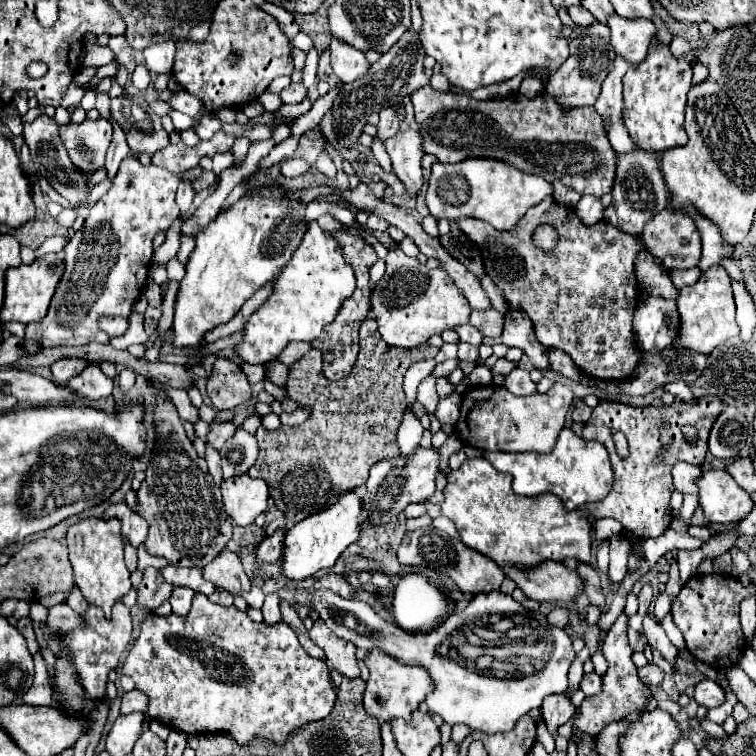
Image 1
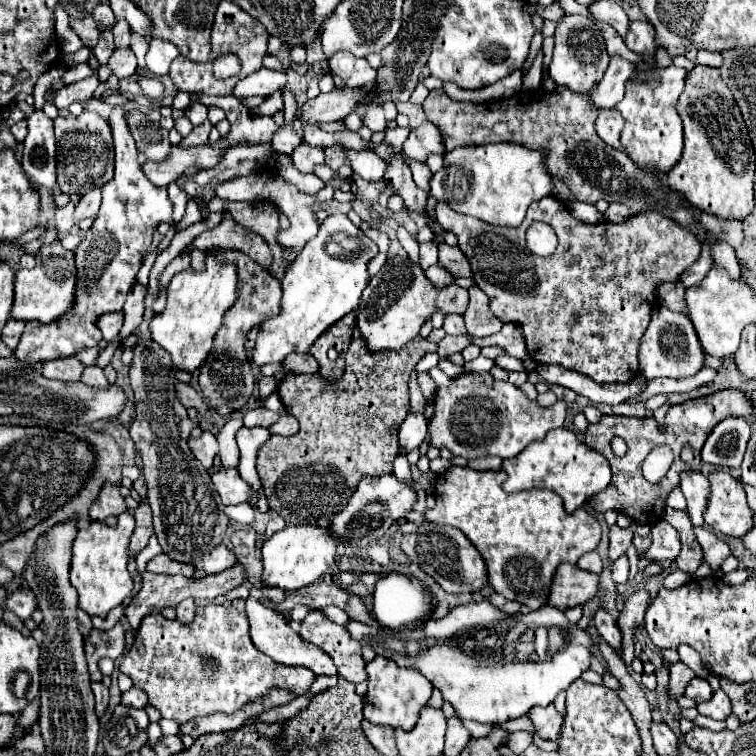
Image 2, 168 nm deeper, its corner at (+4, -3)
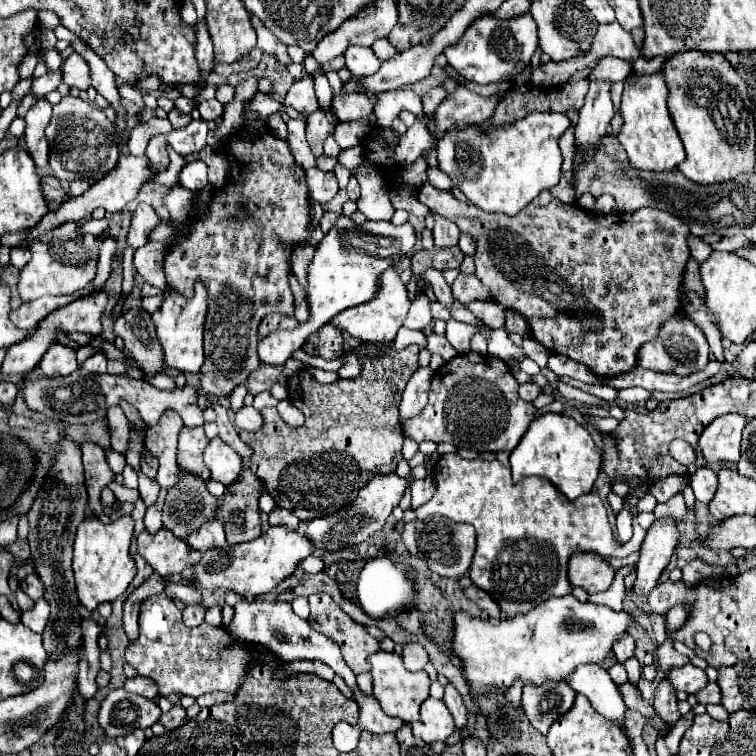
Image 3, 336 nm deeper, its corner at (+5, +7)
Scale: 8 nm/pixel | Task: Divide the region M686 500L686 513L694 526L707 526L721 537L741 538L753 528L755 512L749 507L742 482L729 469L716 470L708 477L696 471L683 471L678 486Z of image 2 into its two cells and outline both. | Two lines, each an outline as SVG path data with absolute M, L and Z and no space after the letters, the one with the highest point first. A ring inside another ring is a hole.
M729 469L708 475L710 499L704 514L704 524L721 537L741 538L753 528L755 512L749 507L742 482Z
M683 471L678 486L686 500L686 513L694 526L704 526L704 514L710 499L708 477L696 471Z

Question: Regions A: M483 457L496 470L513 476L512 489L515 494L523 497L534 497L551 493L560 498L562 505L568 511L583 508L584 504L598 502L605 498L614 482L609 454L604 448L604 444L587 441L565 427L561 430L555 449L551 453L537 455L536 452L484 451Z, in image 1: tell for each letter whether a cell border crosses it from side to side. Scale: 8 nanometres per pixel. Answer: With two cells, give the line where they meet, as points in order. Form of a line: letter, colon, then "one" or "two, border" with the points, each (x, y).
A: one

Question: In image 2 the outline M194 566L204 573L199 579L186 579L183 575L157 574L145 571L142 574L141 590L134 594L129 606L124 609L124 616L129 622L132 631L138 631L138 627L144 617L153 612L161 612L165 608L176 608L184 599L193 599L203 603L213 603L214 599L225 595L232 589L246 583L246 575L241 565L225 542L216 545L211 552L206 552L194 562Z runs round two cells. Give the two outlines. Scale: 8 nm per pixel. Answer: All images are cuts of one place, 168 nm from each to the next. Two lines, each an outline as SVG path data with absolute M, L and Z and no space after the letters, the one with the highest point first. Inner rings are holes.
M221 542L216 545L211 552L206 552L205 555L200 556L194 562L194 566L199 571L207 575L213 575L216 573L221 573L229 567L233 567L237 564L237 559L225 542Z
M236 564L221 573L213 575L204 574L204 577L199 579L186 579L183 575L167 575L157 574L150 571L145 571L142 574L141 590L134 594L129 603L129 606L124 609L124 616L129 622L132 631L138 631L138 627L144 617L153 612L161 612L165 608L176 608L179 603L184 602L184 599L193 599L203 603L213 603L214 599L225 595L232 589L246 583L246 575L241 565Z

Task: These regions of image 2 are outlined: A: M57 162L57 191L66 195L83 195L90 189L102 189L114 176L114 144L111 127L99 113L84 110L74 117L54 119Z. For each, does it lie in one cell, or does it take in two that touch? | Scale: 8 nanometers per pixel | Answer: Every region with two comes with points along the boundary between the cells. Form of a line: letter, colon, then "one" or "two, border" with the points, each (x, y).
A: one

